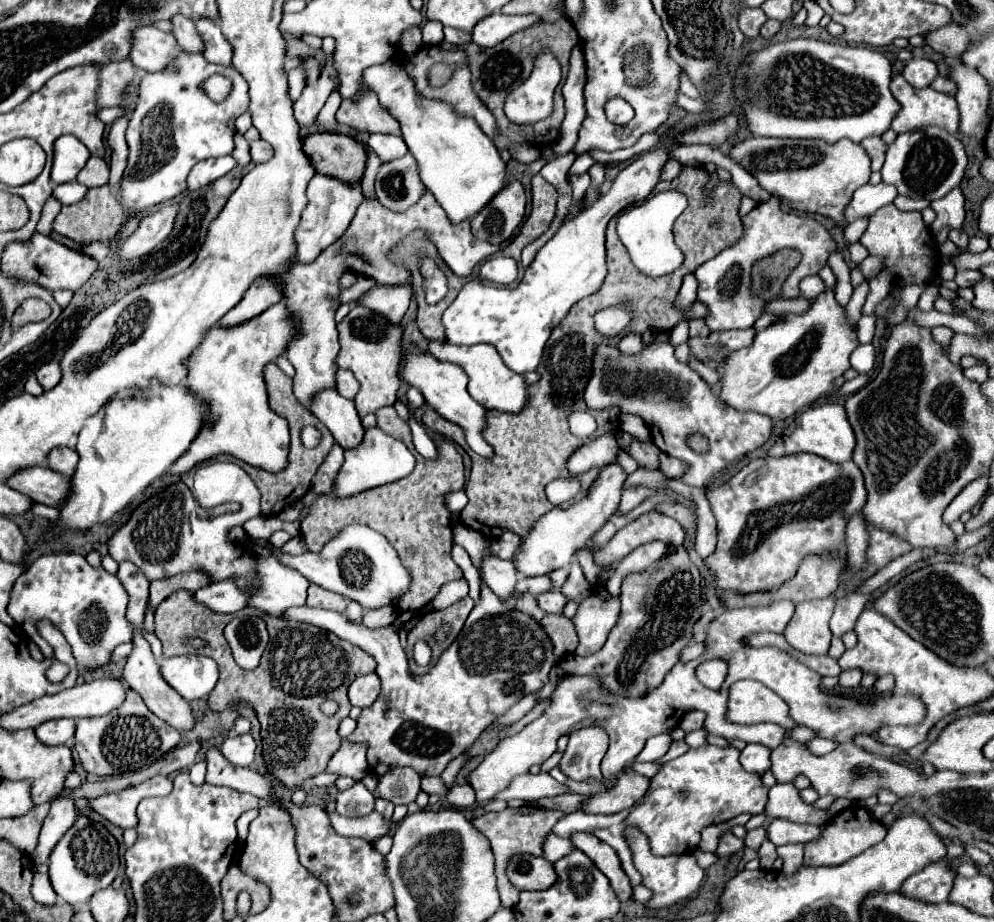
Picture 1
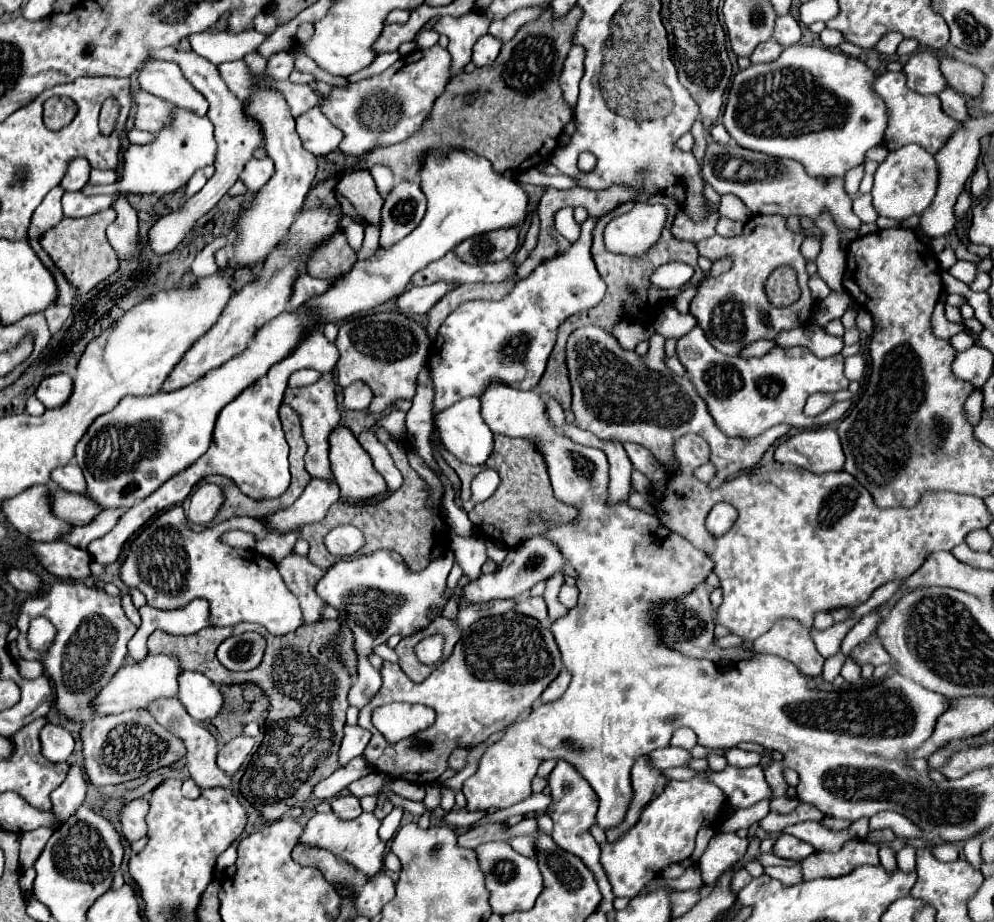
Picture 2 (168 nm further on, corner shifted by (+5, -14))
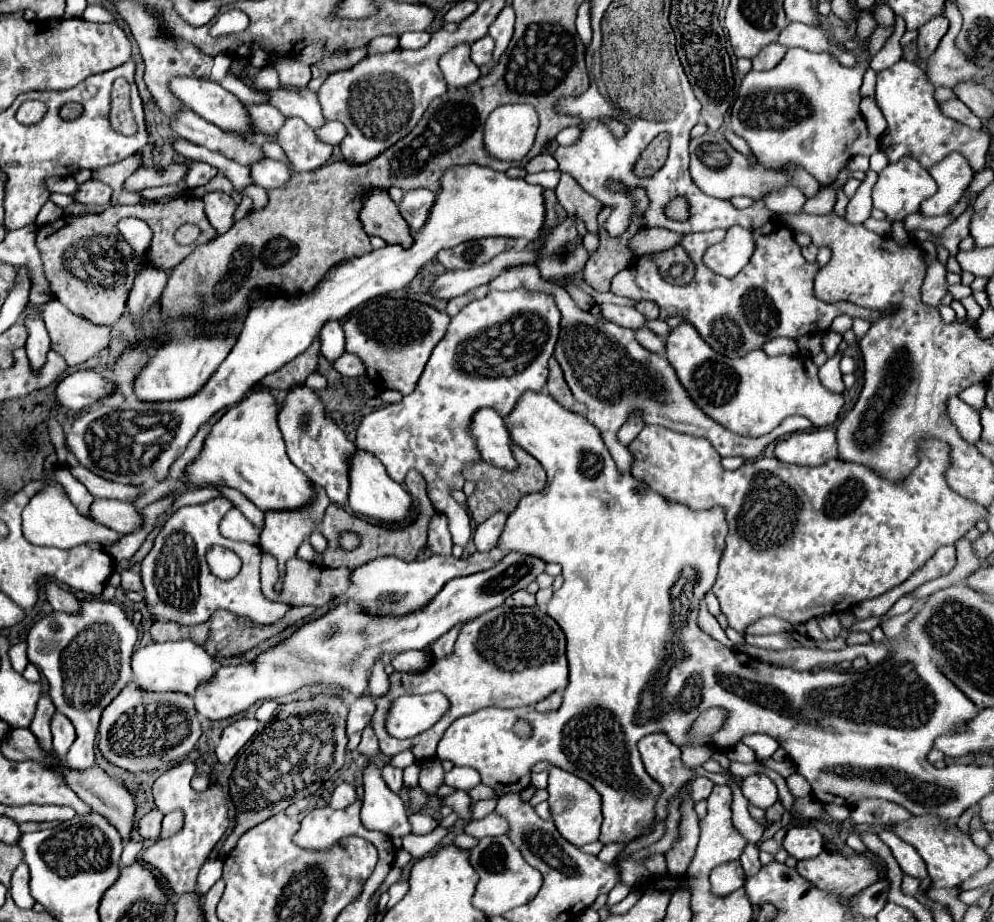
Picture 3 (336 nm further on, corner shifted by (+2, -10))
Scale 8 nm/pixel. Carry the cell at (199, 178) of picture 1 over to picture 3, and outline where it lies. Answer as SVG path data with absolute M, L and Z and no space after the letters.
M192 163L190 171L184 177L184 183L186 183L186 187L194 189L194 187L200 187L200 185L206 185L216 173L218 173L218 169L208 165L208 163Z

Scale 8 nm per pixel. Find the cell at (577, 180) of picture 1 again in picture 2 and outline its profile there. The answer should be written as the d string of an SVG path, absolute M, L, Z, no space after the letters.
M565 207L565 209L559 209L555 213L555 227L557 231L569 239L571 243L575 243L579 239L579 233L581 233L581 227L579 223L573 219L573 207Z

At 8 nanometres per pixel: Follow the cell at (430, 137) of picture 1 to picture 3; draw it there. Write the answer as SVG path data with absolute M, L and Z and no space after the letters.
M482 165L446 169L442 173L440 191L436 193L428 221L424 223L422 231L412 235L414 243L410 249L400 245L374 249L362 257L334 265L310 293L292 295L286 299L270 297L262 301L262 305L248 311L230 355L196 395L178 401L154 403L124 399L120 403L96 407L72 423L66 439L68 445L72 447L80 465L104 479L136 487L164 481L172 463L186 451L192 437L208 419L212 419L224 407L228 409L242 401L244 395L264 379L264 375L278 371L306 351L318 337L324 323L332 319L340 321L366 301L404 289L426 263L436 259L440 249L452 249L464 241L482 237L514 237L534 241L544 223L542 191L544 189L540 185L530 185L524 179L510 179L504 173Z

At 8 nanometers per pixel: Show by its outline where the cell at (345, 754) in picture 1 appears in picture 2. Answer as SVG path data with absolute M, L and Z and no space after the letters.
M345 725L345 737L339 749L339 763L347 765L353 757L363 755L369 739L371 739L371 733L367 729L359 725Z

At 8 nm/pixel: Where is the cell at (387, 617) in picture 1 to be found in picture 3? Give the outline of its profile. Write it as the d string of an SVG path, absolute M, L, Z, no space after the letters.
M404 651L404 653L394 655L392 667L404 673L418 673L426 669L426 657L422 651Z

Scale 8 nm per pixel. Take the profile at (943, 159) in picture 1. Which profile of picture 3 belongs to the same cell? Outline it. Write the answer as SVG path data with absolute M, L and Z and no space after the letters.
M908 155L906 159L900 159L898 163L886 165L878 173L878 181L872 189L872 201L874 201L874 207L884 211L890 221L902 221L906 215L916 213L920 209L922 201L926 201L930 195L934 195L934 191L936 191L936 183L930 177L930 173L916 159L910 159L910 155Z

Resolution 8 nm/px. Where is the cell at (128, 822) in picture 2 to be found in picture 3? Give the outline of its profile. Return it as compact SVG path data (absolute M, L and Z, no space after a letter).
M152 809L150 813L146 813L140 821L138 821L138 833L142 839L150 839L156 841L160 835L160 823L162 823L162 813L158 809Z

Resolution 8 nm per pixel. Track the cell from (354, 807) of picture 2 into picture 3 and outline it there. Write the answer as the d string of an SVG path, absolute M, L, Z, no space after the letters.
M342 783L342 785L338 785L336 791L332 793L330 807L334 807L334 809L342 809L342 807L348 807L350 803L354 803L354 799L358 799L356 787L350 785L350 783Z

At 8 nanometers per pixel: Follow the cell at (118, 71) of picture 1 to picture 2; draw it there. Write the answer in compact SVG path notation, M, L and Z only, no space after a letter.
M137 93L137 113L135 113L135 127L141 131L161 131L171 121L171 107L167 101L147 93Z

